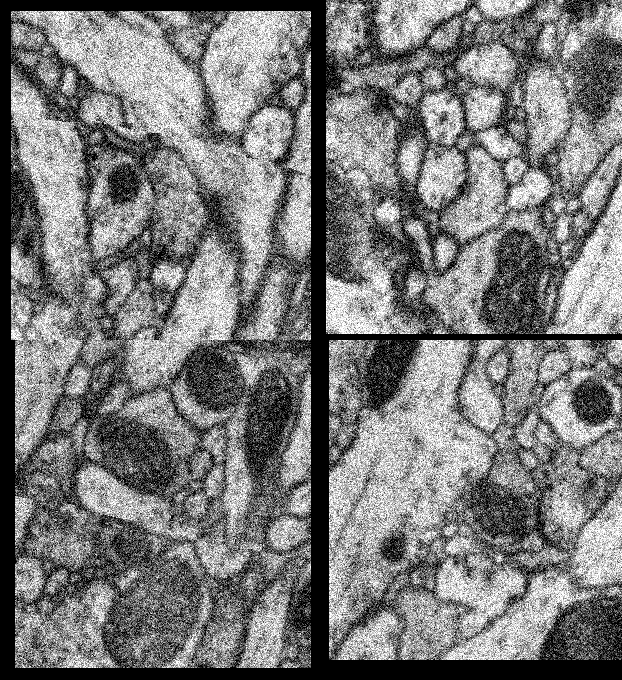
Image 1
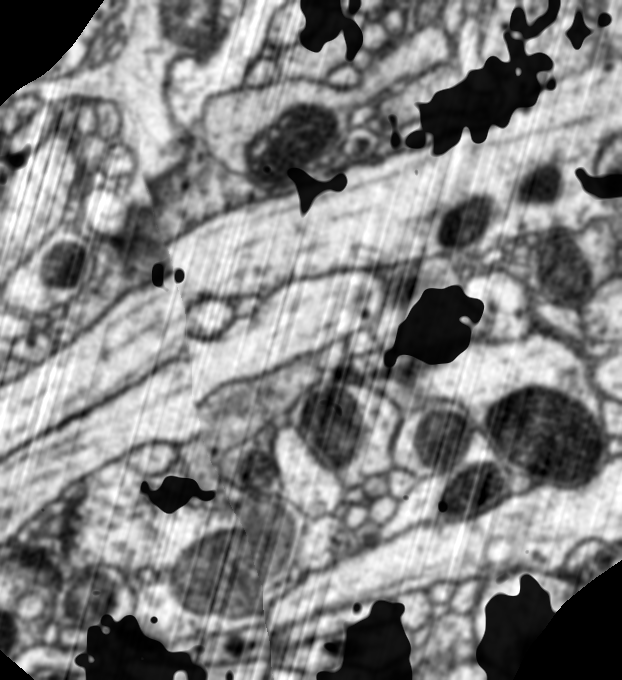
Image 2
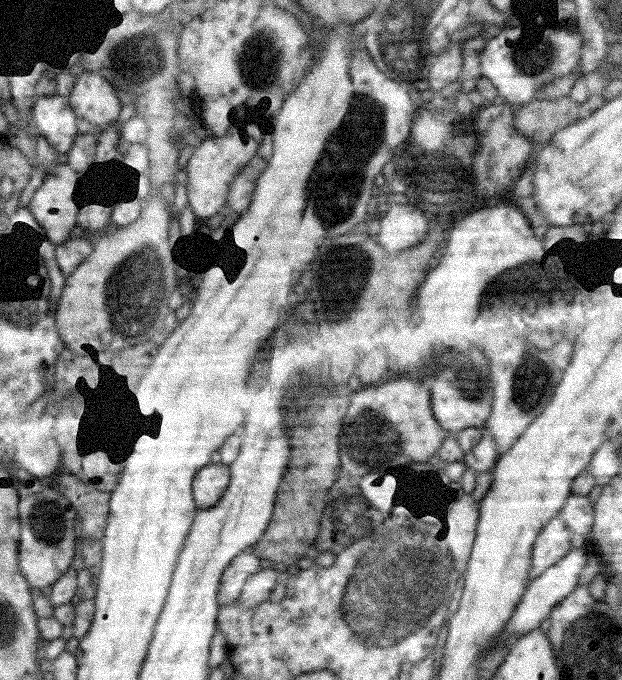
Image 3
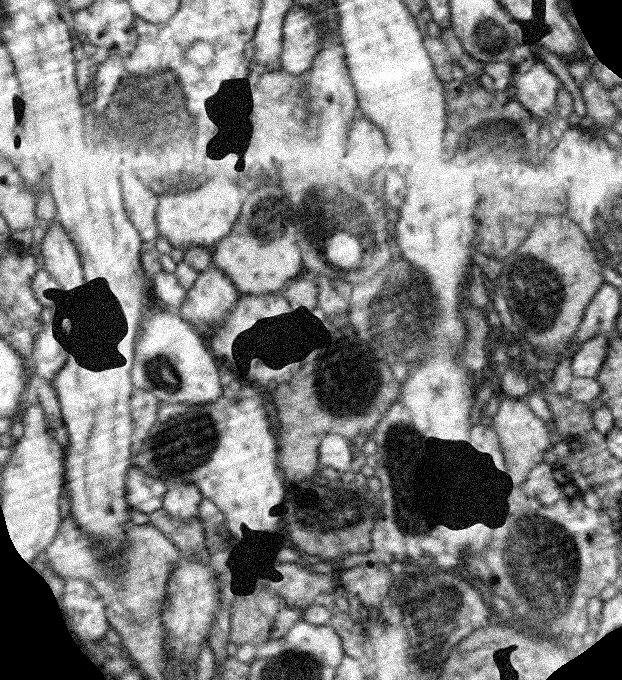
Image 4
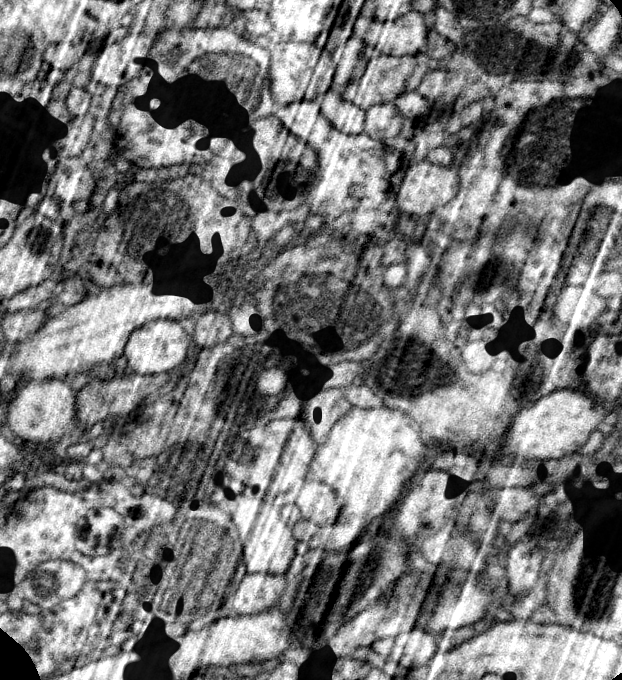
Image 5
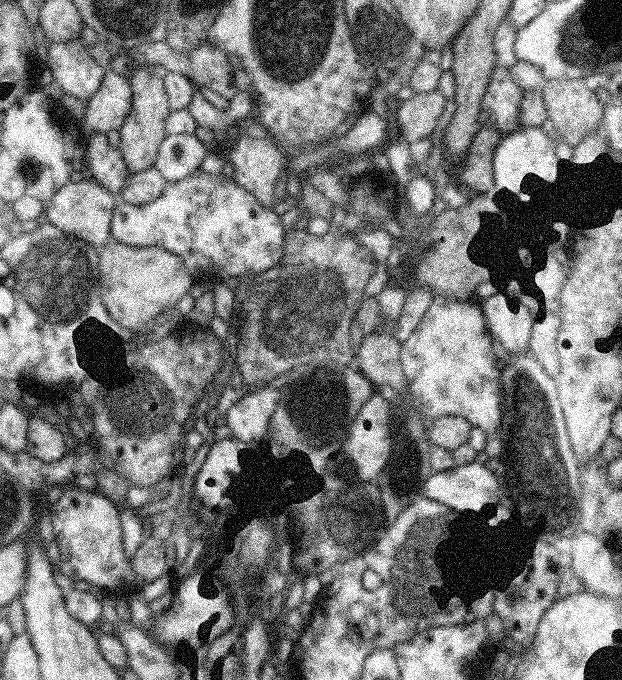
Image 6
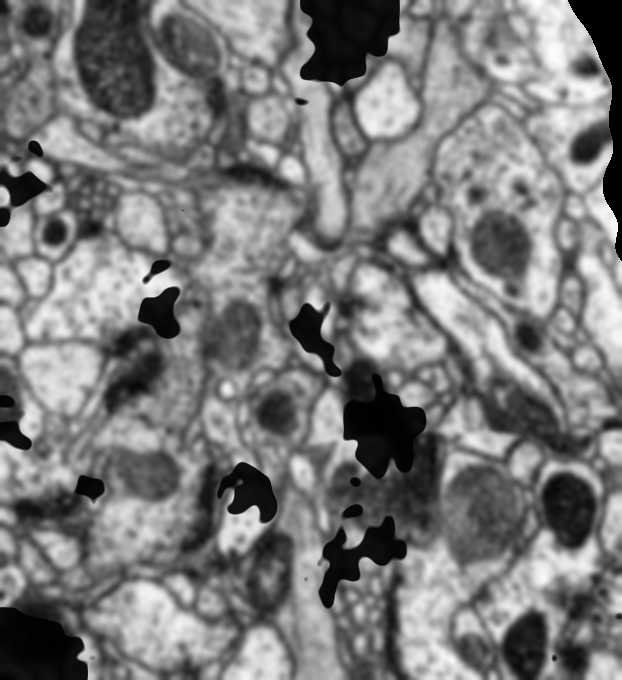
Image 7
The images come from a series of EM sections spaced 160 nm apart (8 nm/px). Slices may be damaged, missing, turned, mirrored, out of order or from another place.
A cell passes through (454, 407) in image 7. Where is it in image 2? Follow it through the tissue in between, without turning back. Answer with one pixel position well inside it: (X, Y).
(314, 490)

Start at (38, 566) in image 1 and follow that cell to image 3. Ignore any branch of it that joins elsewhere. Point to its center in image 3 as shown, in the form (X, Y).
(247, 565)

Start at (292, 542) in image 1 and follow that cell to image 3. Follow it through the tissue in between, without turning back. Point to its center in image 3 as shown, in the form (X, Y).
(578, 511)

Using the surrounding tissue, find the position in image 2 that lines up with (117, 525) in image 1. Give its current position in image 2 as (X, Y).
(260, 455)

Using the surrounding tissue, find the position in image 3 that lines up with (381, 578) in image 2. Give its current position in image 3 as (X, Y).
(524, 517)

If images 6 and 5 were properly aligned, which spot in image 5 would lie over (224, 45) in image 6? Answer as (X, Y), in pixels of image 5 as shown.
(507, 103)

